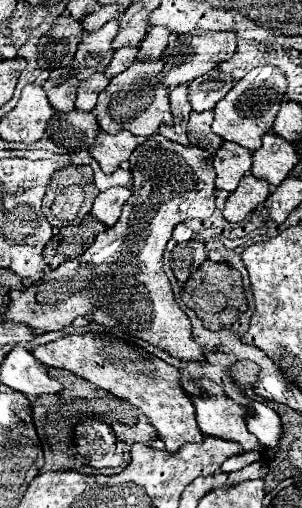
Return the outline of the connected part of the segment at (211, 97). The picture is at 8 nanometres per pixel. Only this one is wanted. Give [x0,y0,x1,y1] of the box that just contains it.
[188,70,236,112]

